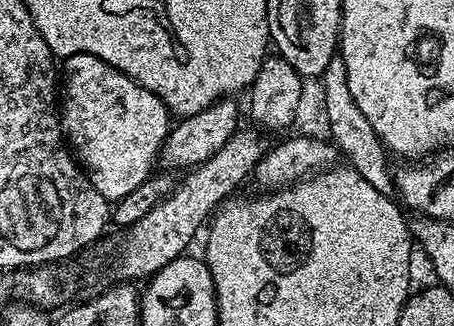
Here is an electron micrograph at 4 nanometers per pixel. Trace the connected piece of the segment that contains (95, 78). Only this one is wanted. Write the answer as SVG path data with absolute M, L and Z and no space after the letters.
M96 55L65 58L66 90L60 93L60 120L65 140L86 178L111 203L124 199L126 157L159 156L172 128L172 114L152 91L116 71Z

